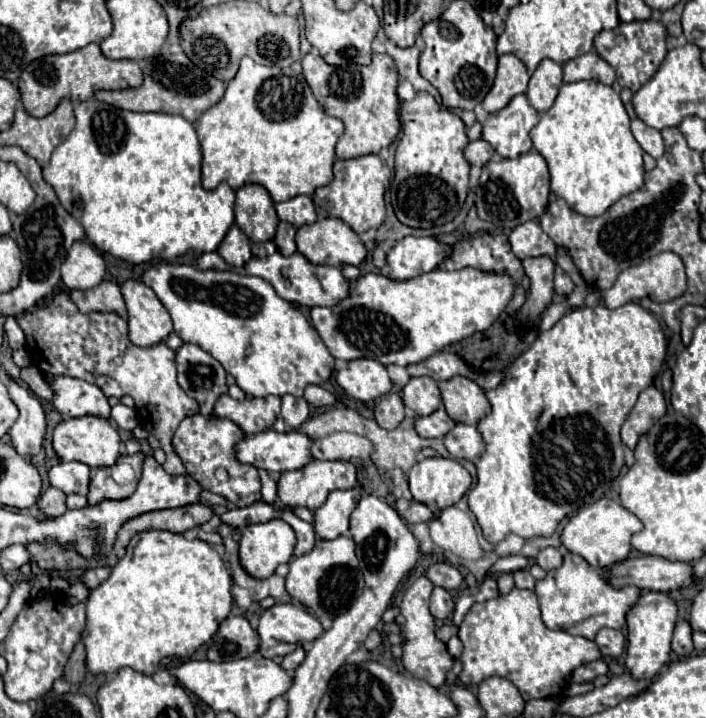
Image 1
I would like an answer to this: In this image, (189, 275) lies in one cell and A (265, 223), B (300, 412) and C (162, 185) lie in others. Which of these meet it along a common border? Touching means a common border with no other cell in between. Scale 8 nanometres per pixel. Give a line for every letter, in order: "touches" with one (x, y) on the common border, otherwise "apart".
A: apart
B: touches (292, 394)
C: touches (161, 261)

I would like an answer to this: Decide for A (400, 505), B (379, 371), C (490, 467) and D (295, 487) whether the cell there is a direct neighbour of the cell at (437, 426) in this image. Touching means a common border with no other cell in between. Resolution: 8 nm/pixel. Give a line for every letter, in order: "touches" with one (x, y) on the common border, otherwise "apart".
A: apart
B: apart
C: apart
D: apart

